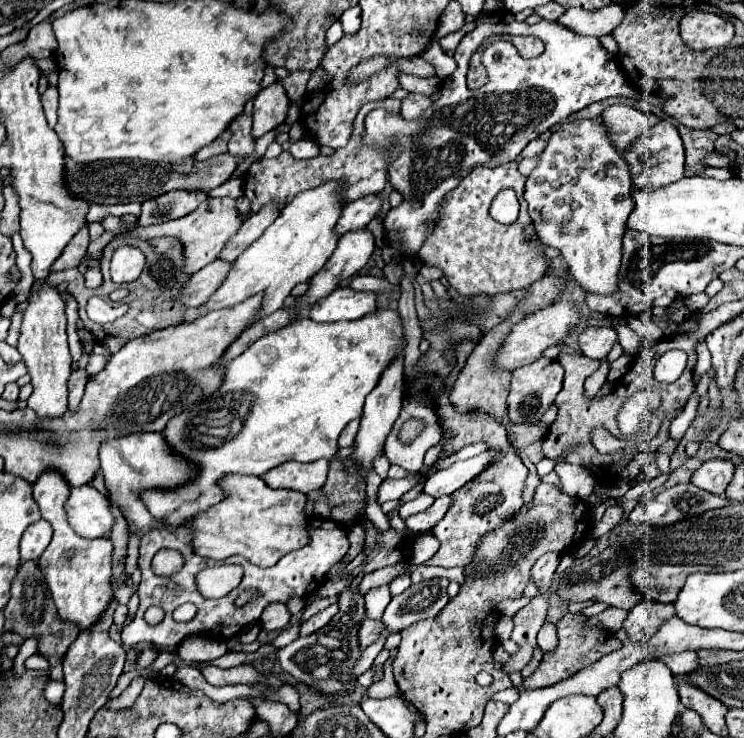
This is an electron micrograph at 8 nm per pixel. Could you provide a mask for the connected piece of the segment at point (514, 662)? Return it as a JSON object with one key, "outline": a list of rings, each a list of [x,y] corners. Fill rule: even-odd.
{"outline":[[[540,594],[538,598],[532,598],[532,602],[514,616],[512,640],[520,644],[520,650],[512,654],[510,660],[502,666],[506,674],[522,672],[522,668],[532,660],[536,648],[536,634],[546,620],[546,610],[548,610],[548,596]]]}

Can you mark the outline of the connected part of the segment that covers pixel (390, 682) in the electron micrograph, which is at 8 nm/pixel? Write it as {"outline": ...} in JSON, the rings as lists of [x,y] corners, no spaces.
{"outline":[[[396,648],[390,650],[390,658],[386,660],[384,664],[384,676],[382,680],[374,682],[370,688],[368,688],[368,696],[370,698],[376,698],[376,700],[384,700],[384,698],[392,698],[392,696],[400,696],[400,690],[396,688],[396,682],[394,682],[394,676],[392,676],[392,660],[394,660],[394,654],[396,654]]]}

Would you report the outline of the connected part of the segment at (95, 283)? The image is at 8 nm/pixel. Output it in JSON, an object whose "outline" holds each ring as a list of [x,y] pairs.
{"outline":[[[88,266],[84,278],[86,278],[86,286],[88,286],[88,288],[98,288],[98,286],[102,286],[102,273],[98,266]]]}

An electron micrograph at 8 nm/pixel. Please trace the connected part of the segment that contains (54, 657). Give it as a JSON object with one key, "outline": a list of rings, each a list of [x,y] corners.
{"outline":[[[24,562],[18,568],[18,574],[12,582],[12,598],[10,598],[8,606],[4,608],[4,618],[6,618],[4,628],[2,628],[4,632],[14,632],[14,634],[20,634],[22,638],[36,638],[38,640],[36,654],[40,654],[48,660],[50,678],[62,680],[62,658],[64,658],[68,646],[74,642],[74,638],[70,638],[70,634],[74,632],[74,636],[76,636],[78,632],[74,626],[62,622],[58,618],[48,584],[34,562]]]}

